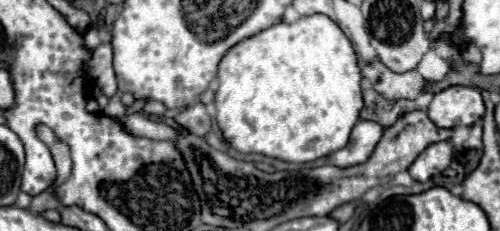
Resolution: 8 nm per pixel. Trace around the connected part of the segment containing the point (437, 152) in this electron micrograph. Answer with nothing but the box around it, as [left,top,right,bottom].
[410,141,454,181]

